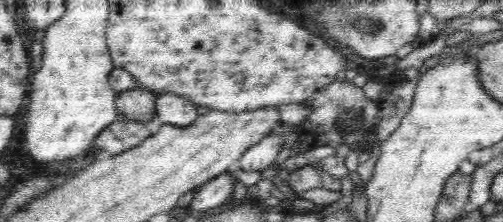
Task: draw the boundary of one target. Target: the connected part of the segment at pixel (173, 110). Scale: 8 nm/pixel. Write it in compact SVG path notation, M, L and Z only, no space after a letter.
M157 93L155 114L161 123L186 126L196 119L197 107L177 93Z

